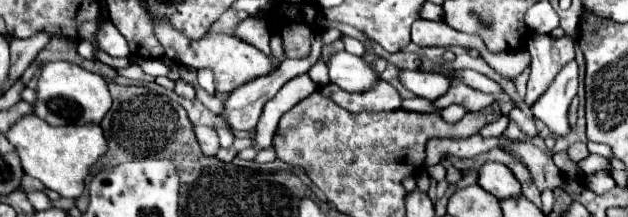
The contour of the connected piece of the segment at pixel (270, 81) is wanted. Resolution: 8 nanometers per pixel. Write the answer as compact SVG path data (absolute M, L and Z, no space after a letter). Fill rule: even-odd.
M313 32L313 34L311 34L311 52L309 52L307 58L283 60L283 62L277 66L277 70L273 70L271 74L259 76L259 78L247 82L247 86L241 86L241 88L233 90L231 96L229 96L229 100L225 102L225 116L223 116L223 120L225 120L233 130L251 130L251 128L255 128L255 126L257 126L257 120L259 120L259 116L261 116L261 112L263 112L265 102L271 100L271 98L283 88L285 82L289 82L291 78L295 78L295 76L299 76L299 74L307 74L309 68L311 68L317 60L321 60L321 48L323 48L321 32Z

